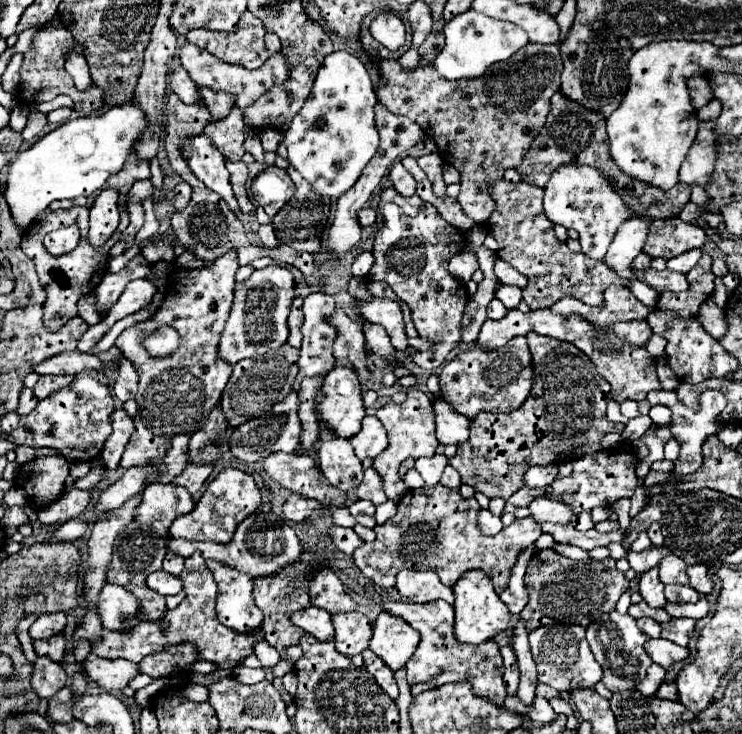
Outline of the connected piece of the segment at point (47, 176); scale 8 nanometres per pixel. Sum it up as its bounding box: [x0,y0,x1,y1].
[4,101,146,229]

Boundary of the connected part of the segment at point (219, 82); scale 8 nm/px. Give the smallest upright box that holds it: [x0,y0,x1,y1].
[180,43,288,109]

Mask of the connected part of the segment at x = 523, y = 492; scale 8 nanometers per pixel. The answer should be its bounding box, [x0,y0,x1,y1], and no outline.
[504,489,538,513]

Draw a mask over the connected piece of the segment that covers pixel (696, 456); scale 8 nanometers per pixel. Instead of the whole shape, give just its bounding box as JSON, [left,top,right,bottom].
[648,391,726,477]

